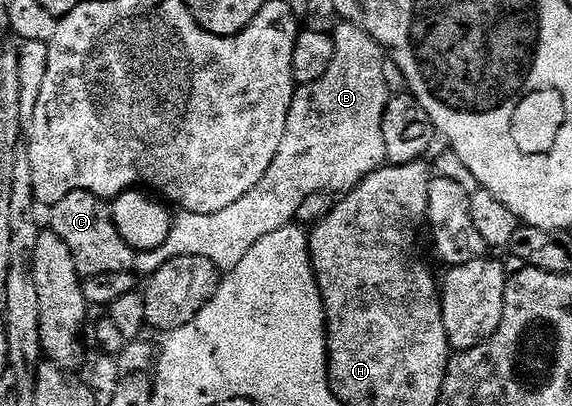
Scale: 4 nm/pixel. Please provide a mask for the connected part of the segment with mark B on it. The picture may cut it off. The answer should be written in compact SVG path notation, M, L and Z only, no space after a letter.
M348 22L338 23L331 34L335 46L335 58L331 58L331 67L319 82L302 84L294 91L291 110L287 114L287 130L283 130L283 142L279 142L279 154L275 154L275 162L267 166L267 174L259 178L259 182L250 192L243 194L239 202L231 202L227 210L219 210L215 214L191 214L178 211L173 216L173 225L167 234L167 242L149 252L137 252L133 257L133 268L142 277L153 276L167 262L175 258L207 258L215 267L228 270L243 262L243 254L251 250L251 246L265 240L267 234L275 234L283 226L294 223L297 211L303 198L316 192L332 192L344 194L350 192L367 174L382 167L386 163L383 146L383 114L389 105L391 93L387 90L387 82L383 79L383 66L387 59L380 44L371 38L359 26Z

